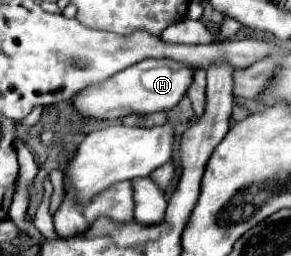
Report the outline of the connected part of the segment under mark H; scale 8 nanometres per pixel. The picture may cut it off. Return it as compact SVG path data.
M151 58L125 68L123 72L107 78L105 82L83 88L75 96L75 100L71 100L71 104L83 118L95 120L119 120L125 118L127 114L153 114L177 106L179 100L185 96L191 78L193 68L167 58L161 60Z

